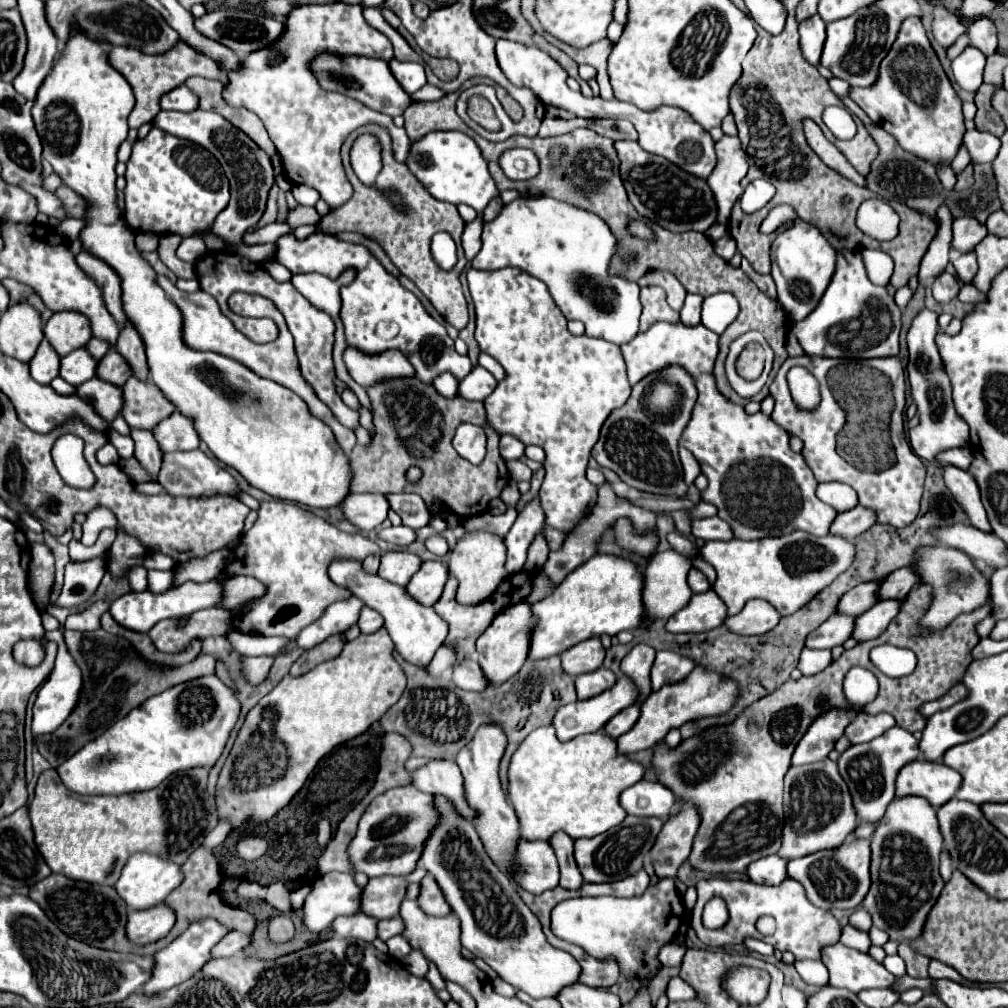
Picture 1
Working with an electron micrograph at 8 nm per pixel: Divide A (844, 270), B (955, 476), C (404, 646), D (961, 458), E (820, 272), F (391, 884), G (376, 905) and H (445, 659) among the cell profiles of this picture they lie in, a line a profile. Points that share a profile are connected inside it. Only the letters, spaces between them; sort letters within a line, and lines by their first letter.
A
B
C
D
E
F G
H

